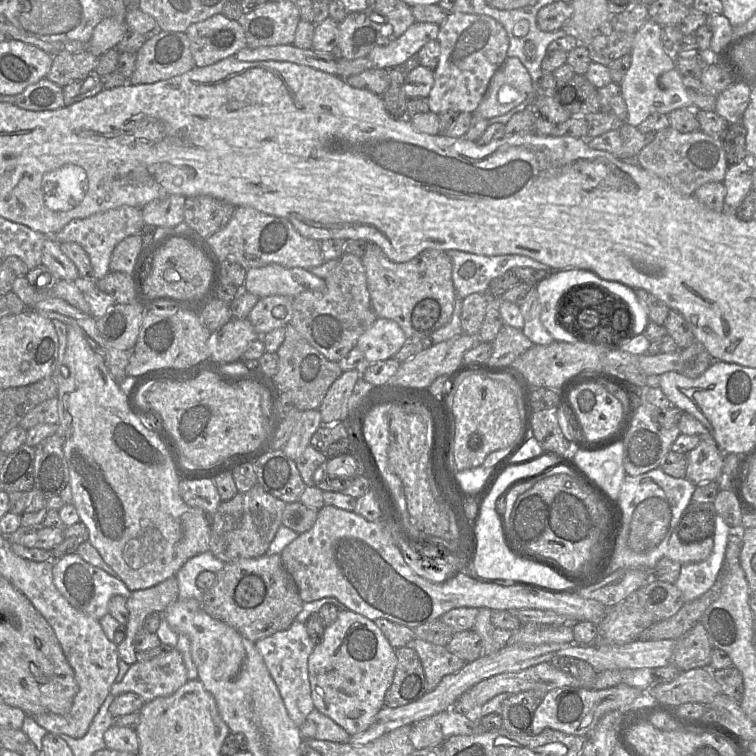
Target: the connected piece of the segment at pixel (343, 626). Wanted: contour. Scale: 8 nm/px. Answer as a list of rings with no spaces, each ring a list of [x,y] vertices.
[[[349,609],[340,610],[337,619],[331,625],[327,625],[322,641],[315,645],[308,659],[309,682],[315,708],[341,726],[350,736],[364,733],[373,723],[377,713],[384,707],[385,694],[393,682],[396,666],[397,657],[395,649],[391,646],[375,622]]]

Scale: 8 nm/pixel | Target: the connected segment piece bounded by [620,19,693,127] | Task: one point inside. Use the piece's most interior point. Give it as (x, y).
(652, 84)

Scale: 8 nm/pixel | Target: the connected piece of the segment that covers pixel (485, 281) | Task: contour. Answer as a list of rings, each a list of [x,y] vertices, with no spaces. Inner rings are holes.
[[[460,250],[445,251],[452,261],[452,281],[455,288],[456,296],[464,299],[466,296],[473,293],[486,293],[488,291],[491,280],[503,275],[509,270],[517,267],[530,267],[537,270],[543,270],[546,273],[554,273],[559,270],[554,270],[547,264],[534,260],[528,256],[518,254],[505,255],[479,255]]]

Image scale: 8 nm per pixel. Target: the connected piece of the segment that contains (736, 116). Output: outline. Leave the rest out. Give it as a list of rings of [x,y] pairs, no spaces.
[[[732,84],[717,96],[715,110],[729,124],[741,123],[750,102],[751,88],[745,84]]]

